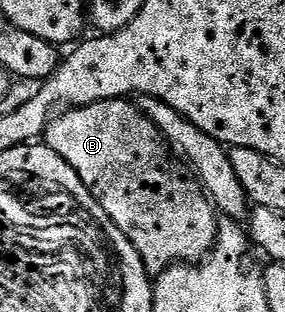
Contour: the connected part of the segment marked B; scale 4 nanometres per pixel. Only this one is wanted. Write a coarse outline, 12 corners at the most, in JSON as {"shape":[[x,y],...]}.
{"shape":[[134,101],[64,109],[45,143],[148,274],[215,247],[220,215]]}

